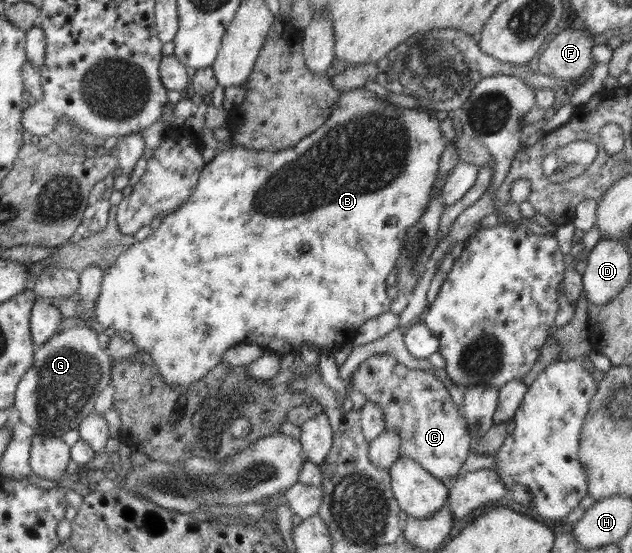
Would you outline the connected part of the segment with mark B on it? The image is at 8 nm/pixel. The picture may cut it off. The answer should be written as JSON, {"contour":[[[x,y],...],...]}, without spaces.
{"contour":[[[365,87],[353,88],[344,92],[340,92],[339,101],[333,109],[333,113],[329,115],[327,121],[318,127],[313,133],[310,133],[306,138],[297,142],[295,147],[291,149],[282,149],[281,151],[272,152],[270,149],[265,150],[252,150],[245,146],[225,146],[223,150],[217,151],[214,159],[204,165],[201,170],[195,191],[191,194],[191,197],[177,208],[173,213],[165,215],[161,220],[161,225],[157,229],[153,229],[153,234],[142,240],[141,242],[135,241],[134,246],[129,247],[117,261],[105,270],[104,278],[102,279],[101,291],[99,297],[94,303],[94,316],[98,323],[99,328],[109,331],[110,333],[119,334],[127,331],[131,333],[132,340],[137,348],[145,351],[149,359],[156,365],[161,377],[164,379],[164,383],[169,385],[180,385],[181,387],[189,386],[191,383],[195,383],[202,377],[205,377],[219,362],[222,361],[223,354],[230,347],[248,347],[263,349],[264,351],[271,351],[282,355],[284,353],[292,353],[303,344],[311,344],[315,346],[319,353],[333,354],[338,349],[341,349],[345,344],[352,344],[352,337],[357,333],[357,329],[361,327],[361,324],[366,319],[377,317],[382,313],[390,311],[389,295],[387,295],[387,287],[385,279],[392,269],[395,269],[397,265],[397,259],[399,259],[401,252],[401,246],[405,242],[405,236],[407,230],[413,227],[413,224],[417,223],[421,216],[425,213],[425,210],[430,204],[430,195],[432,195],[432,187],[436,181],[438,181],[438,167],[445,148],[448,144],[447,140],[441,133],[439,128],[439,121],[435,116],[435,111],[428,110],[419,111],[419,109],[406,109],[405,107],[397,107],[392,104],[388,99],[380,98],[377,94],[374,94],[370,90],[366,90]]]}

